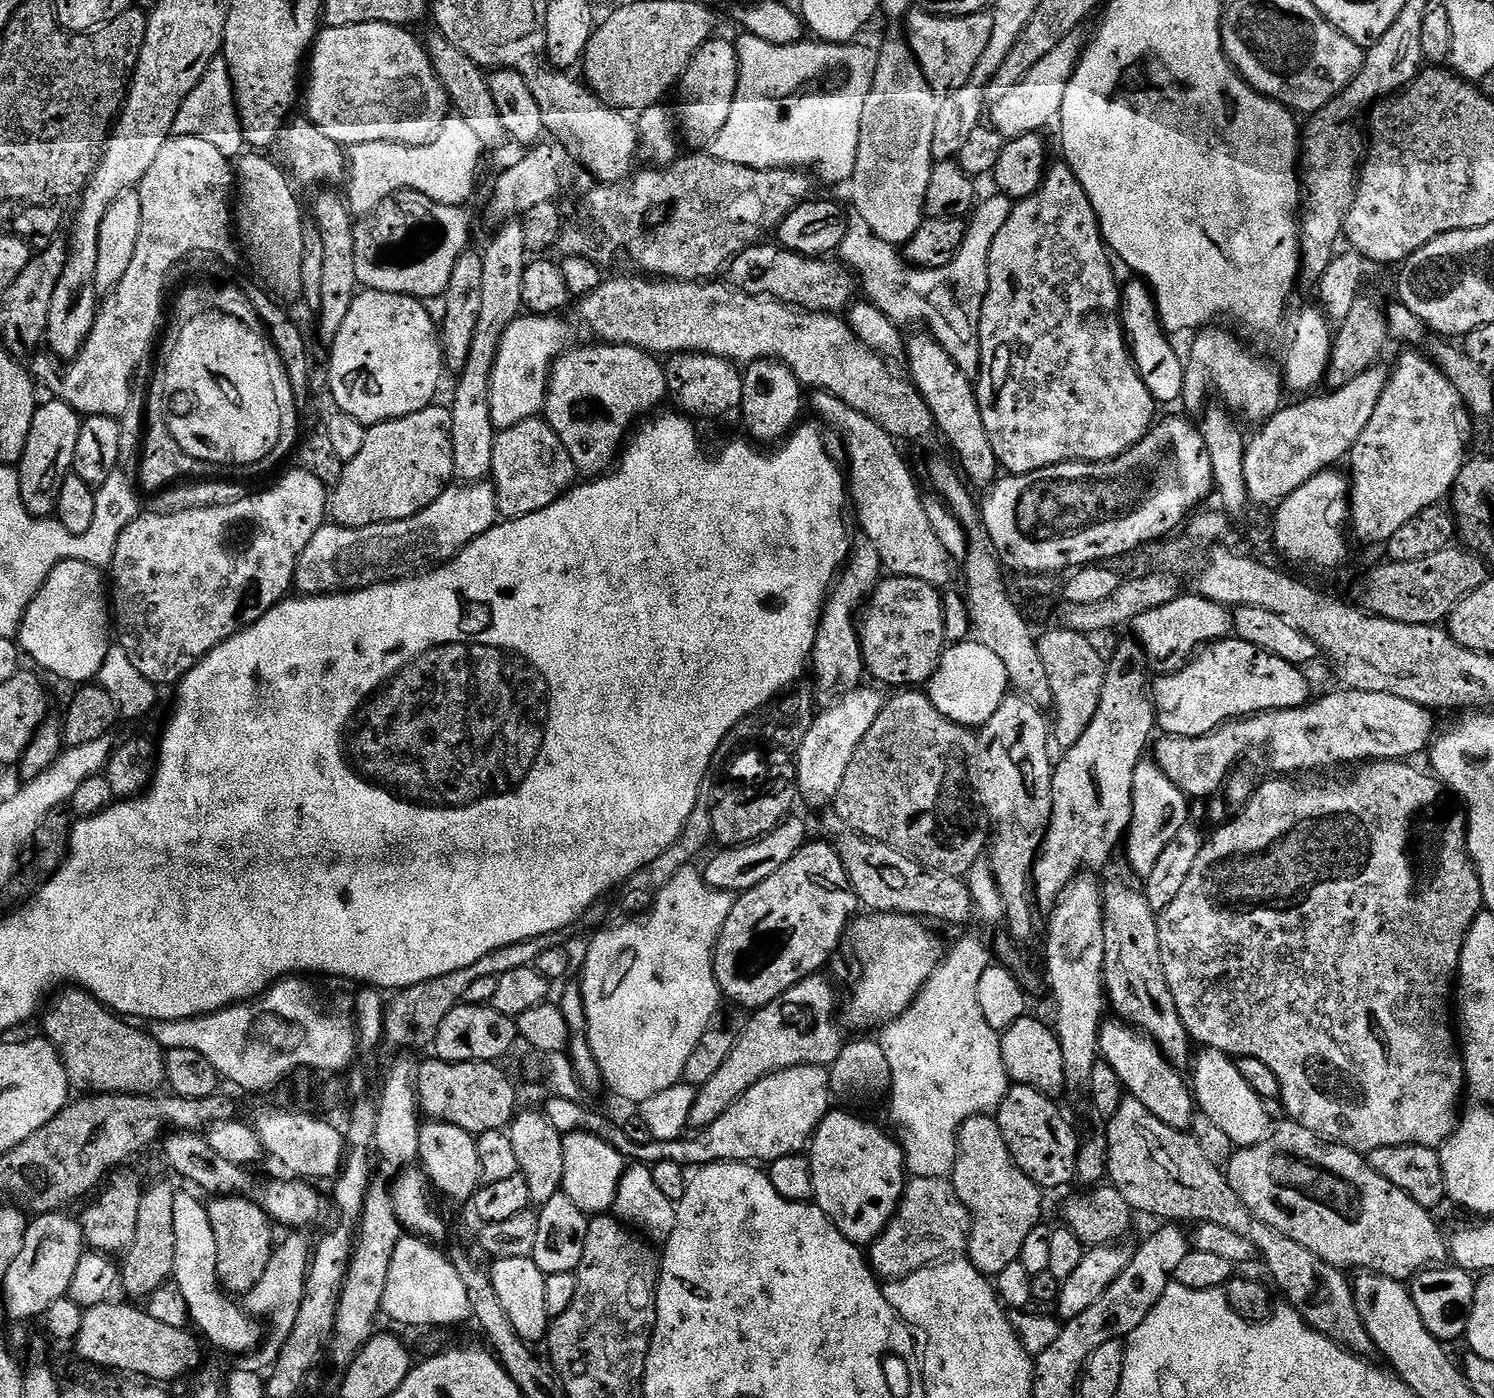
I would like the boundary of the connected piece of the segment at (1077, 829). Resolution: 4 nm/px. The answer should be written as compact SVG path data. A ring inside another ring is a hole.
M1132 656L1114 657L1104 673L1098 710L1094 718L1090 718L1090 726L1086 726L1082 738L1078 738L1074 746L1066 749L1064 757L1055 761L1052 770L1052 813L1044 832L1044 840L1040 843L1035 862L1032 863L1032 887L1035 899L1041 905L1055 904L1070 881L1075 880L1085 870L1102 867L1111 858L1112 851L1115 848L1117 851L1132 820L1134 770L1142 763L1143 756L1140 755L1143 754L1148 739L1149 744L1153 739L1152 728L1154 732L1157 724L1154 701L1149 685L1144 685L1143 670L1136 668L1136 660Z

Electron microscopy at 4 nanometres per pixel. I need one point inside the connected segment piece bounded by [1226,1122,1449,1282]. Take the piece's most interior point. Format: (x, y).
(1325, 1196)

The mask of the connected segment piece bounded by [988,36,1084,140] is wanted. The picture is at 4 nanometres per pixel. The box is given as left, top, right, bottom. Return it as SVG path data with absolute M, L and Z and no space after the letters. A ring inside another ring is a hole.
M1071 36L1060 42L1050 54L1036 63L1019 83L1005 89L993 108L991 105L988 118L989 121L992 120L991 125L1000 136L1009 140L1037 133L1059 119L1069 84L1083 55L1083 45L1076 39L1077 37Z

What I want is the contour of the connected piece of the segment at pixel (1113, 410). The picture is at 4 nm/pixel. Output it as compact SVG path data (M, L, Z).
M1066 162L1054 163L1045 171L1044 179L1032 196L1013 203L1012 213L1006 220L1006 226L999 230L990 246L988 259L988 293L980 315L980 366L974 380L978 410L982 414L984 433L990 438L992 449L1001 465L1024 464L1029 469L1039 468L1045 464L1062 464L1070 460L1113 460L1122 455L1126 449L1136 445L1153 427L1152 415L1158 409L1150 390L1144 385L1129 349L1126 347L1126 333L1119 325L1122 320L1118 305L1122 300L1122 288L1116 285L1116 276L1112 273L1113 257L1110 249L1100 235L1100 219L1094 214L1094 206L1090 198L1086 198L1086 190L1072 173L1072 167Z

